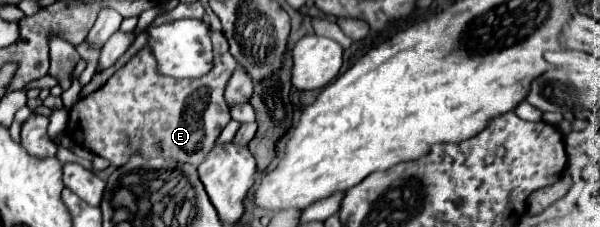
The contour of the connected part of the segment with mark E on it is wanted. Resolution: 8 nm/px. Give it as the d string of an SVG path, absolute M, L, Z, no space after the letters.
M210 30L210 38L212 38L212 50L214 50L214 66L206 76L194 78L194 80L190 78L176 80L172 76L160 74L152 50L148 46L138 50L120 70L114 72L114 76L100 90L88 94L86 98L78 100L72 106L68 114L68 134L72 142L110 160L112 166L116 168L124 166L132 154L140 154L142 158L160 156L166 160L176 160L180 164L200 166L206 154L212 150L224 126L230 122L230 108L224 100L224 88L232 72L236 70L236 60L228 52L228 42L224 34Z

